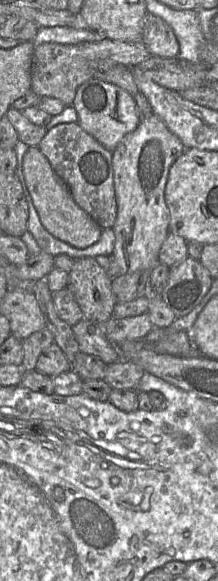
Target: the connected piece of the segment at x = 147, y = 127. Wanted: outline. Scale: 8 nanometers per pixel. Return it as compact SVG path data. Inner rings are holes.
M155 114L142 119L138 127L124 136L112 152L114 190L117 217L113 225L115 234L112 256L120 268L120 274L150 271L158 265L159 250L169 233L169 211L165 202L165 187L170 167L186 148L181 140L166 127Z

